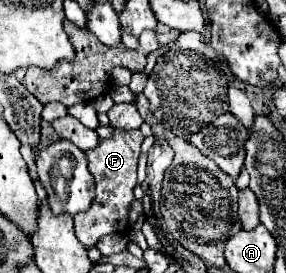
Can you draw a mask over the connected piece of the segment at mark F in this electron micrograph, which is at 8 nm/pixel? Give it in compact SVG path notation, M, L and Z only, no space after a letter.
M114 129L112 139L100 141L100 145L94 151L86 153L88 169L96 179L96 199L88 211L74 215L74 229L80 243L86 247L96 245L96 241L102 235L108 233L124 233L128 229L128 211L130 203L134 199L134 185L136 185L136 167L140 157L140 145L142 145L142 133L140 131L124 131Z

